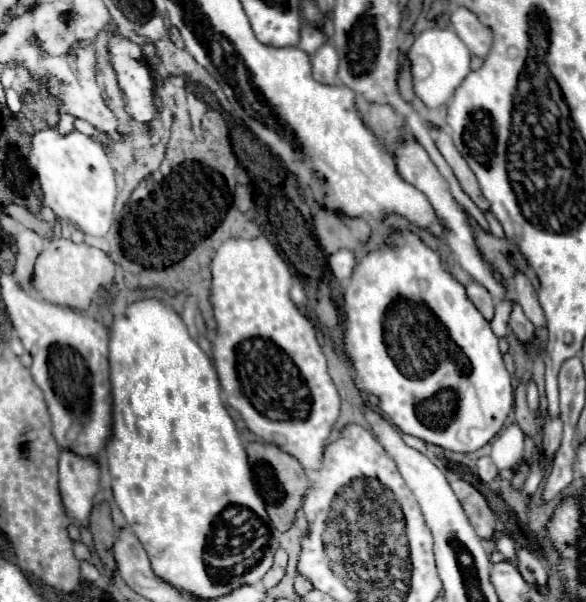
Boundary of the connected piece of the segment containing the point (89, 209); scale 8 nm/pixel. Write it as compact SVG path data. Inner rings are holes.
M40 128L32 136L28 164L40 180L42 200L64 222L72 222L88 236L106 236L114 220L116 180L106 150L90 136L72 130L60 134L56 128Z

